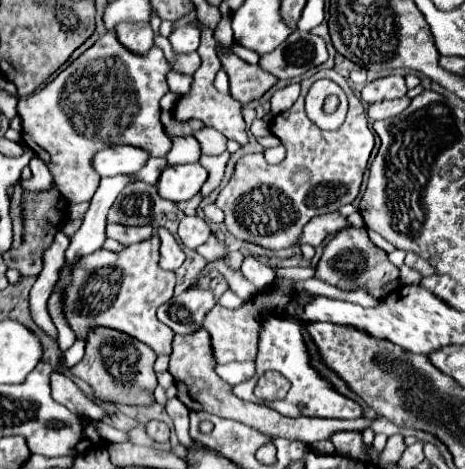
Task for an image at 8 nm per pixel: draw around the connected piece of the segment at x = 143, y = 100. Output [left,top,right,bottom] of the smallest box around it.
[17,31,171,205]

